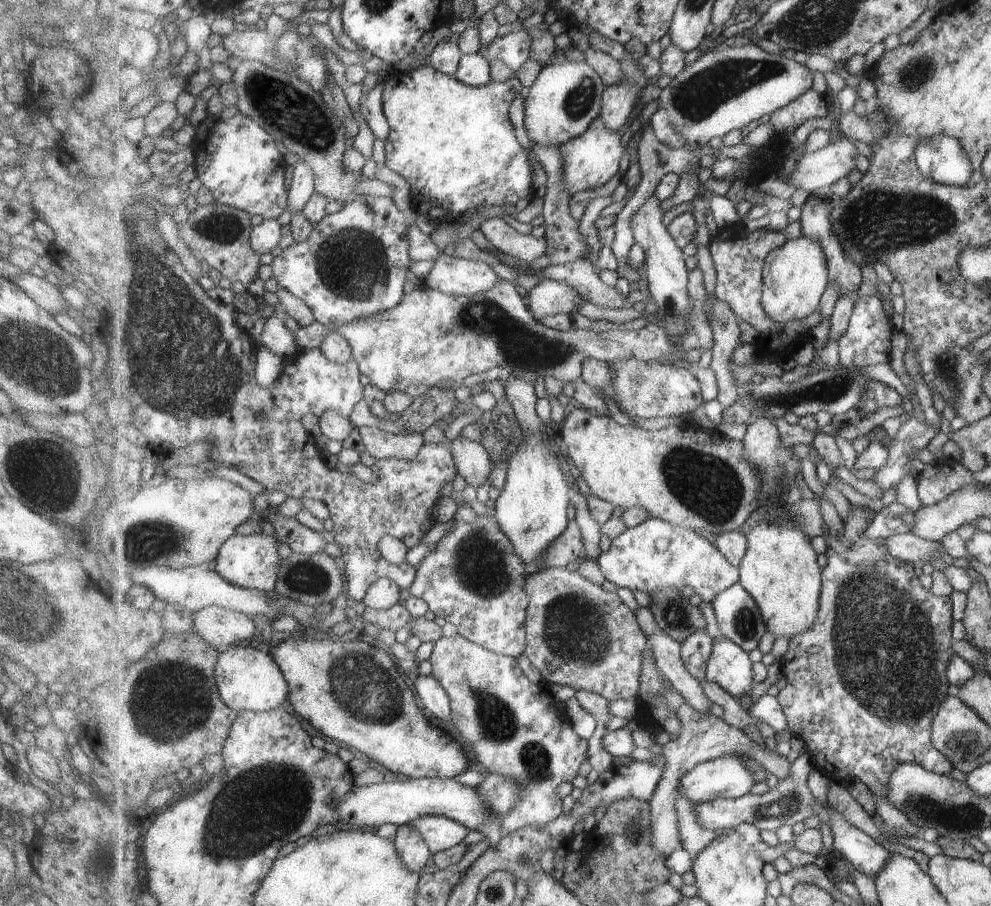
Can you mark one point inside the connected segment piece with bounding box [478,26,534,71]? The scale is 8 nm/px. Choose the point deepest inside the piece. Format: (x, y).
(515, 48)

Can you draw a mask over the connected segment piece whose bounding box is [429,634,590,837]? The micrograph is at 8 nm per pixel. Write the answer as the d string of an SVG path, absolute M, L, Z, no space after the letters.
M458 634L449 638L442 637L435 643L429 660L432 664L431 676L444 687L450 698L452 722L463 738L465 750L472 761L481 766L484 774L505 776L521 785L522 799L504 818L501 834L507 837L525 828L544 828L558 820L563 815L560 789L579 776L583 762L590 757L590 742L575 732L571 718L565 710L557 708L558 701L553 698L552 692L543 683L531 682L514 657L485 649Z

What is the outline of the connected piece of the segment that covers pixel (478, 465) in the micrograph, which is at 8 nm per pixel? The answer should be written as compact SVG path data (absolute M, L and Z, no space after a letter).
M457 436L453 441L454 460L458 466L458 473L468 486L475 489L490 483L491 458L485 446L479 442Z

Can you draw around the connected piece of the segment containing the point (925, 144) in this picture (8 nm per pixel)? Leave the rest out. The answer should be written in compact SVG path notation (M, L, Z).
M943 134L923 137L915 150L921 173L934 183L967 187L974 167L961 140Z

